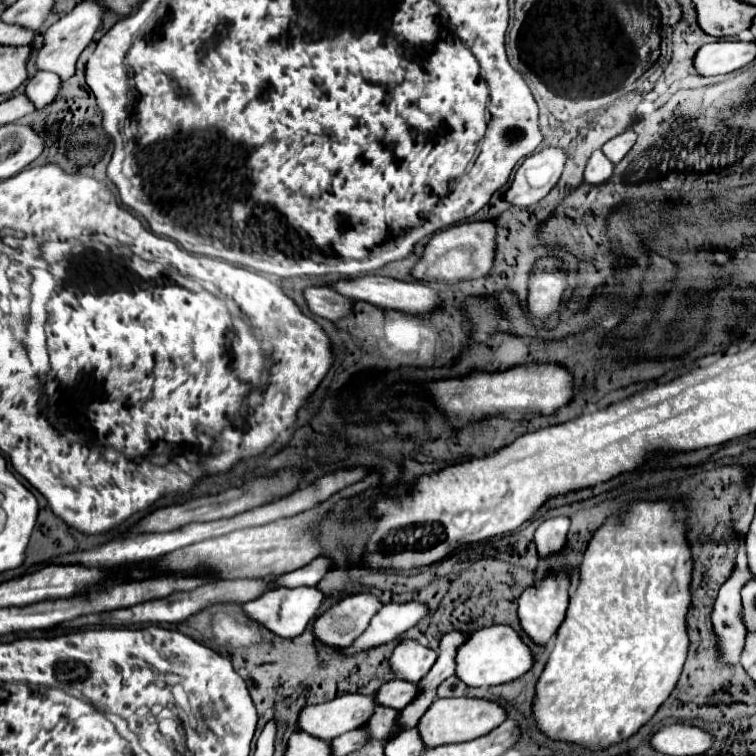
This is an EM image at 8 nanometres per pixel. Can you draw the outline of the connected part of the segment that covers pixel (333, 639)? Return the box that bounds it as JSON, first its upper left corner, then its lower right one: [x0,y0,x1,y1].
[314,593,382,647]

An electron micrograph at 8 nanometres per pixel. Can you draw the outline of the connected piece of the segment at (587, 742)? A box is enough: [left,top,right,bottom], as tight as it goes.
[532,501,692,751]

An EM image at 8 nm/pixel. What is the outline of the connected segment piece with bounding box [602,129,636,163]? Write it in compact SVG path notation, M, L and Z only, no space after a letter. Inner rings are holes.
M628 129L628 131L612 137L610 141L606 141L604 147L602 147L602 153L604 153L612 163L618 163L618 161L632 149L634 141L636 141L636 133L634 133L632 129Z

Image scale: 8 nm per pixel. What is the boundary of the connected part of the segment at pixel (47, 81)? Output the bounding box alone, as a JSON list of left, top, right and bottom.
[24,71,60,109]

